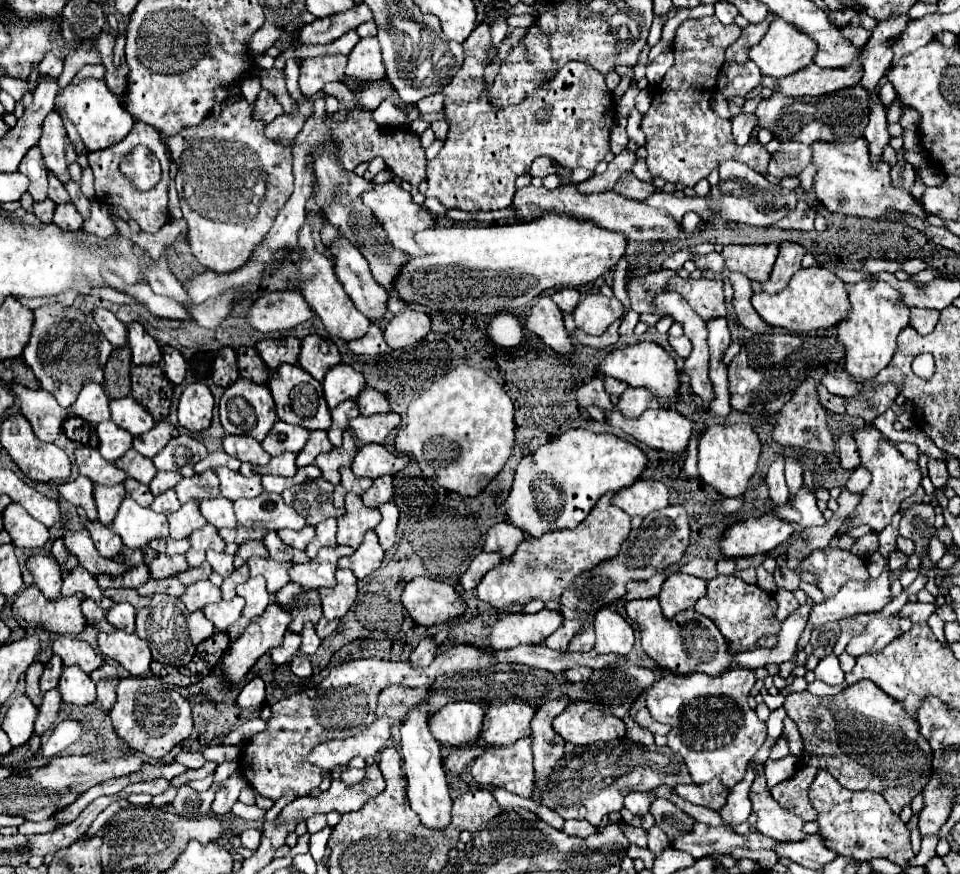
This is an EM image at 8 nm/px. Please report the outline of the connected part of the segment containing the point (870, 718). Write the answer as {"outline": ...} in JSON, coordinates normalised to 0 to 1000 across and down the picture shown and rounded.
{"outline":[[[897,778],[882,785],[876,794],[859,796],[859,799],[851,799],[843,792],[824,792],[818,799],[816,810],[820,819],[832,831],[832,838],[836,842],[836,865],[834,865],[834,872],[830,874],[828,888],[805,899],[802,905],[804,912],[814,922],[822,924],[826,931],[834,934],[839,941],[849,938],[849,927],[845,924],[845,918],[841,915],[841,904],[853,879],[861,879],[874,892],[874,897],[882,904],[909,904],[922,911],[922,915],[926,918],[932,931],[936,931],[939,924],[947,920],[961,904],[961,897],[966,897],[968,886],[970,886],[970,856],[961,847],[961,842],[957,842],[955,824],[949,824],[949,819],[945,819],[941,810],[936,810],[936,803],[930,803],[909,780]]]}

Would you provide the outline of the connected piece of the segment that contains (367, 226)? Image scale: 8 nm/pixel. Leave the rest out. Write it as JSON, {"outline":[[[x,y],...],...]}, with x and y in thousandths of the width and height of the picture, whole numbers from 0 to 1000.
{"outline":[[[332,162],[328,169],[328,204],[332,208],[332,220],[330,220],[330,233],[334,236],[336,229],[341,229],[341,220],[349,220],[349,229],[345,231],[345,238],[341,240],[341,252],[345,252],[345,256],[349,256],[351,261],[357,261],[357,270],[361,270],[364,275],[370,275],[370,281],[374,284],[374,288],[382,295],[384,307],[389,311],[389,318],[403,330],[407,330],[409,318],[414,316],[416,307],[422,300],[422,291],[411,286],[409,279],[403,275],[399,261],[395,261],[395,256],[391,256],[391,249],[386,247],[386,240],[382,238],[376,227],[378,220],[386,217],[389,211],[379,203],[372,201],[370,197],[364,197],[357,192],[357,188],[351,183],[351,174],[347,165],[341,162]]]}

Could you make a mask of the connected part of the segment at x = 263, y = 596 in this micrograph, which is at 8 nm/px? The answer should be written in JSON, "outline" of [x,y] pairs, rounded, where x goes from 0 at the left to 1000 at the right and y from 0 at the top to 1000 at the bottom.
{"outline":[[[266,659],[266,661],[259,661],[257,666],[249,668],[247,680],[253,682],[255,689],[257,689],[255,696],[253,696],[253,705],[257,705],[257,707],[272,705],[282,689],[282,680],[276,673],[274,659]]]}

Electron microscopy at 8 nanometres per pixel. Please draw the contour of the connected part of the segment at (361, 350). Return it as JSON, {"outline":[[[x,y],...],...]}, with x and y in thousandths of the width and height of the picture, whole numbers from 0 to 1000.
{"outline":[[[386,371],[384,373],[384,380],[378,387],[364,391],[364,400],[368,405],[384,405],[384,407],[391,407],[391,405],[407,403],[407,396],[399,389],[397,375],[393,371]]]}

